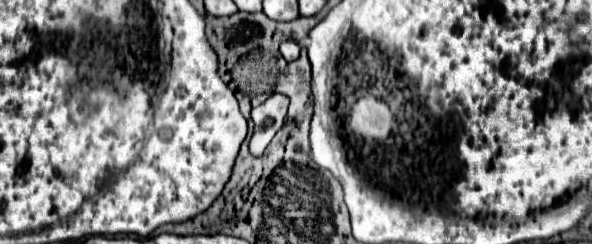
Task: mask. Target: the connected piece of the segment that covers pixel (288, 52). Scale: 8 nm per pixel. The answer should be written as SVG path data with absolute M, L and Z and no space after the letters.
M286 40L286 42L282 42L282 46L280 46L280 54L282 54L288 62L292 62L292 60L298 58L300 46L298 46L294 40Z

